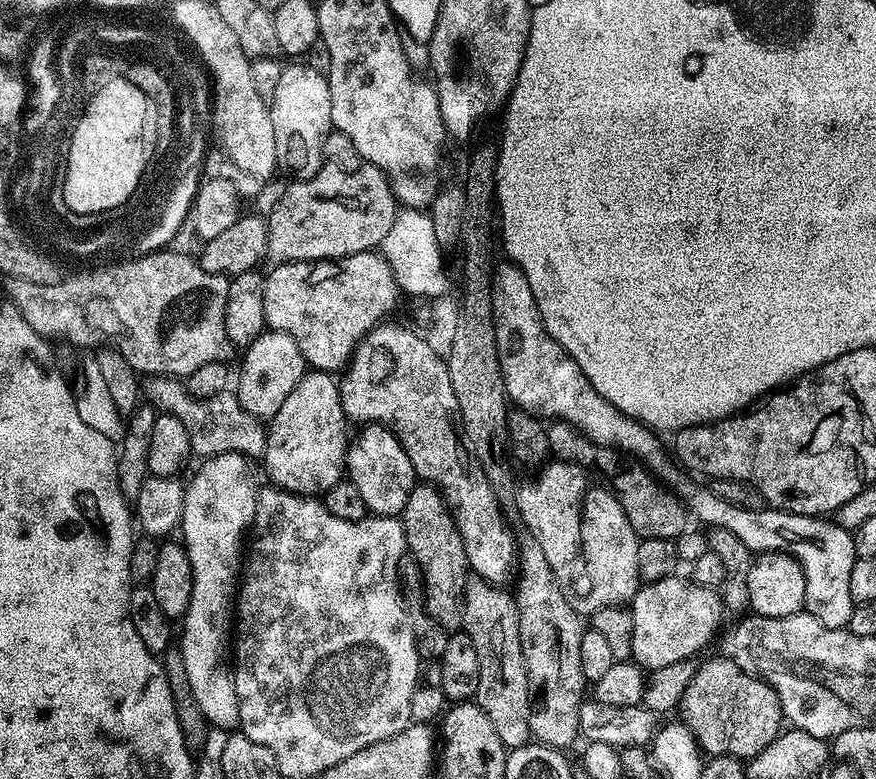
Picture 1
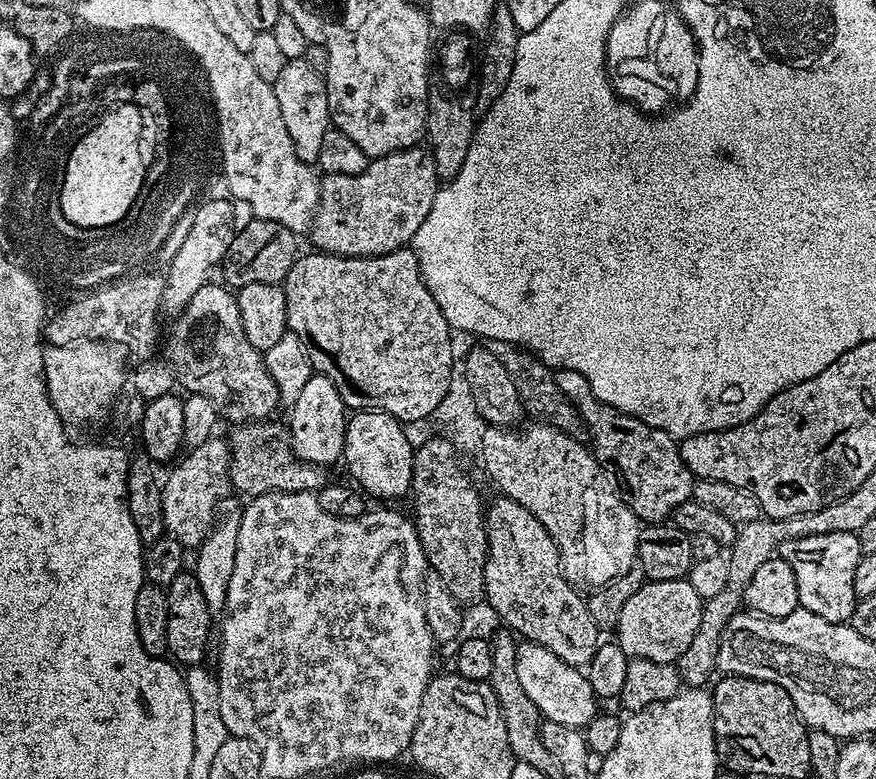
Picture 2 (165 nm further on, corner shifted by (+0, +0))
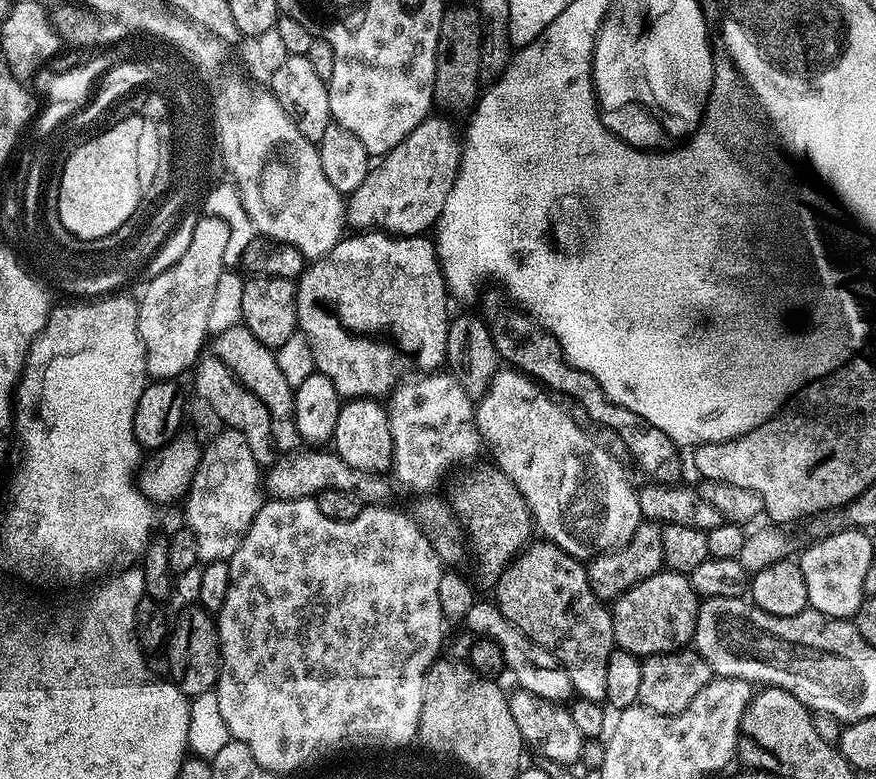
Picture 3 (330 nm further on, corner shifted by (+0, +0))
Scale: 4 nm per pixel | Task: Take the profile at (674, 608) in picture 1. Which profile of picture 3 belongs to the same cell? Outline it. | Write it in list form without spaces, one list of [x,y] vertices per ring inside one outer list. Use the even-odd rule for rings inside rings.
[[[661,570],[638,582],[611,605],[615,647],[641,658],[674,652],[693,643],[700,600],[685,573]]]

